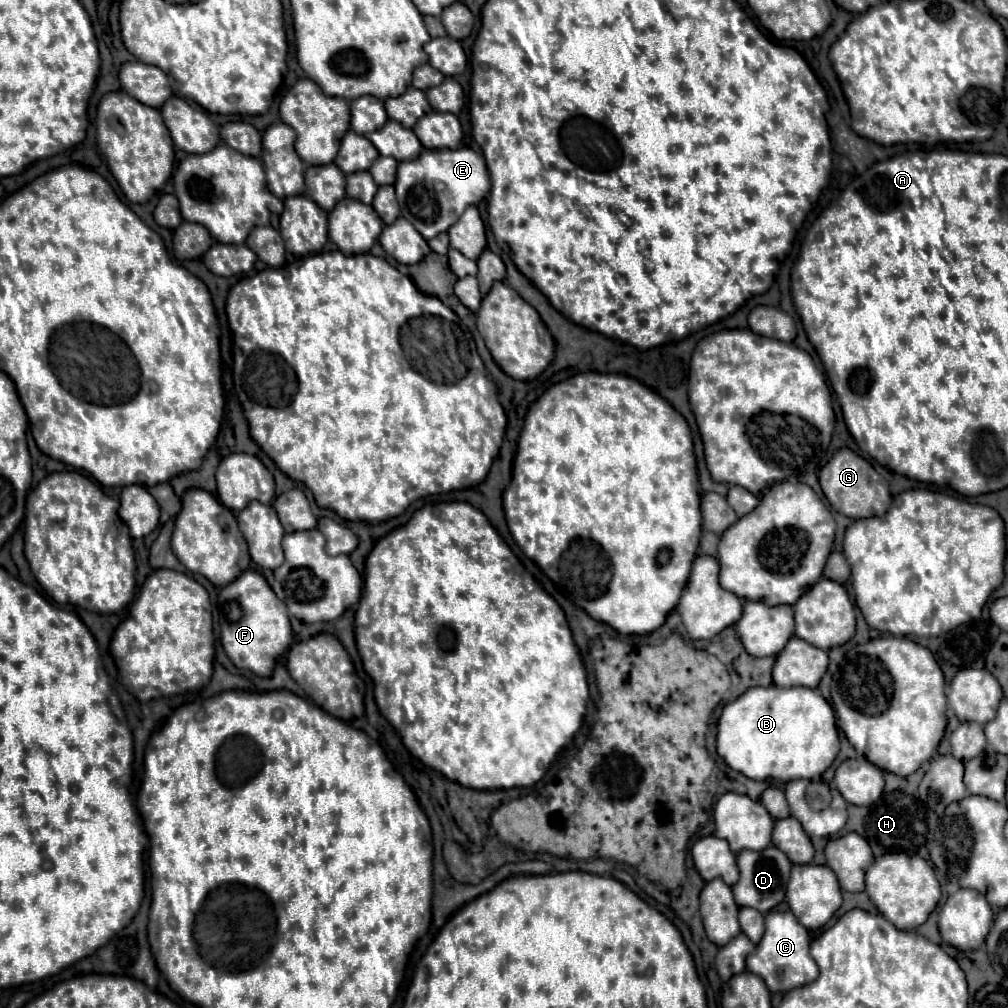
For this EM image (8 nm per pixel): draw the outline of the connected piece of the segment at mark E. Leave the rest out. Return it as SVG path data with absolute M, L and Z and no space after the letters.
M471 148L457 150L423 150L417 160L401 162L397 170L397 198L401 204L401 216L409 220L415 230L431 240L433 236L447 232L467 206L479 204L487 198L491 188L485 160Z

